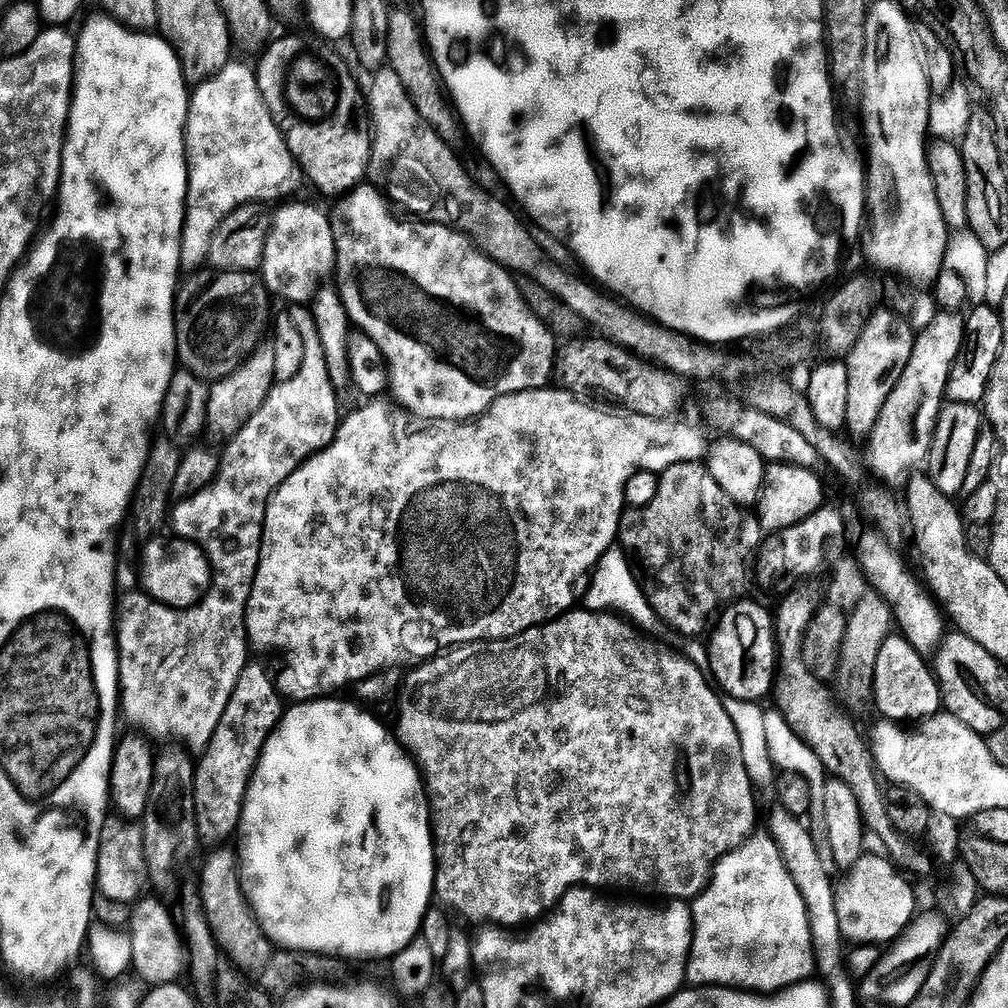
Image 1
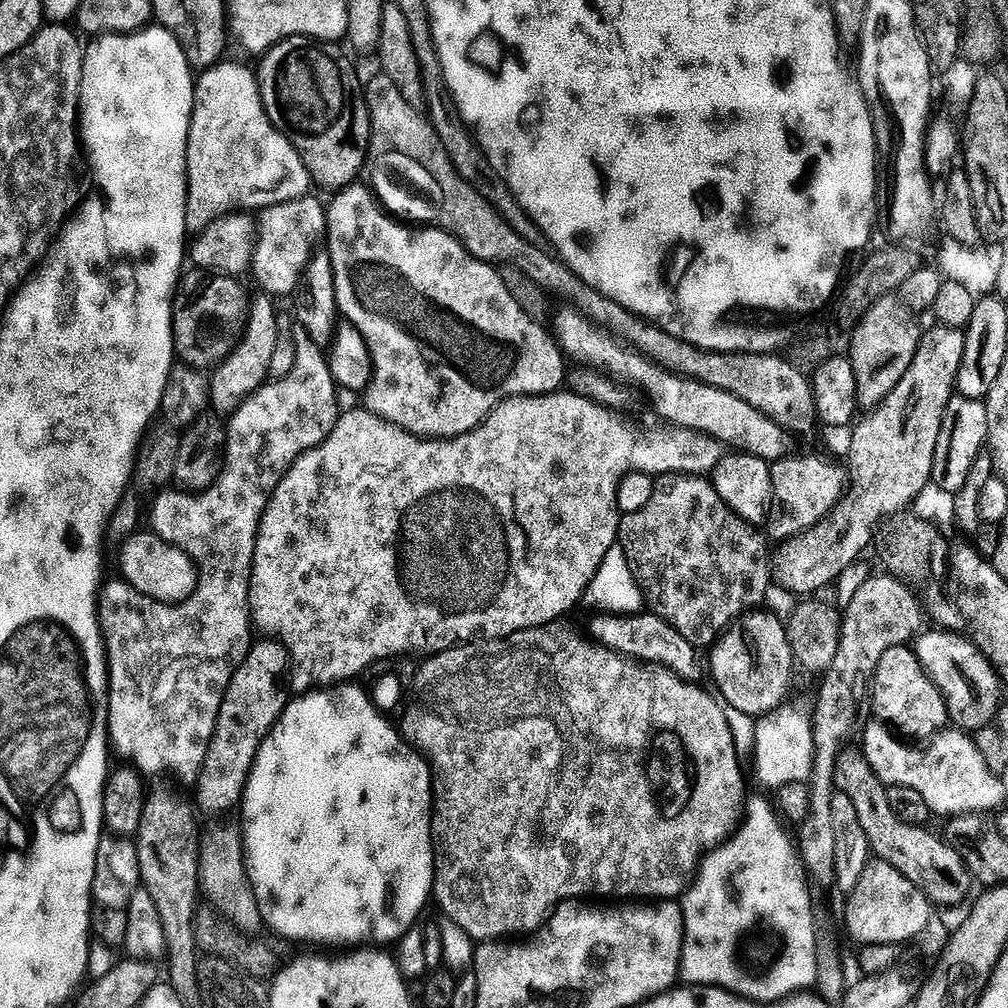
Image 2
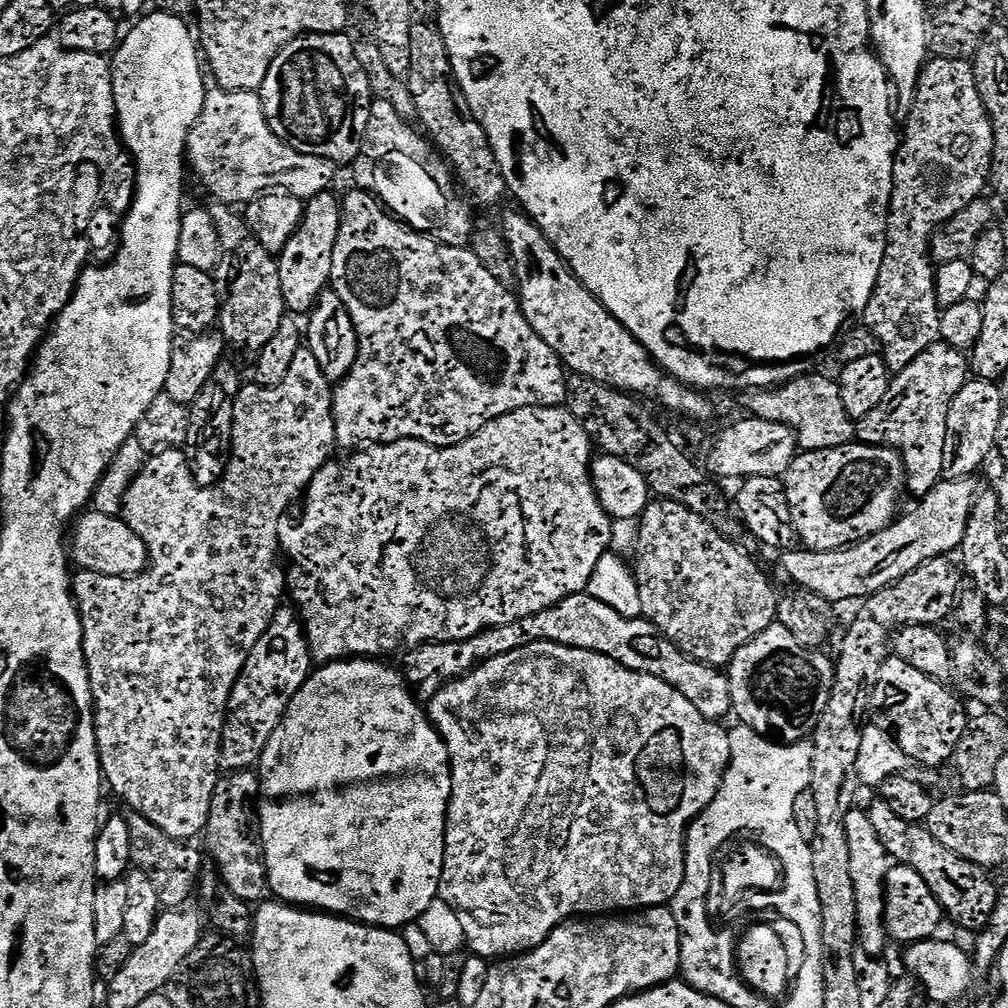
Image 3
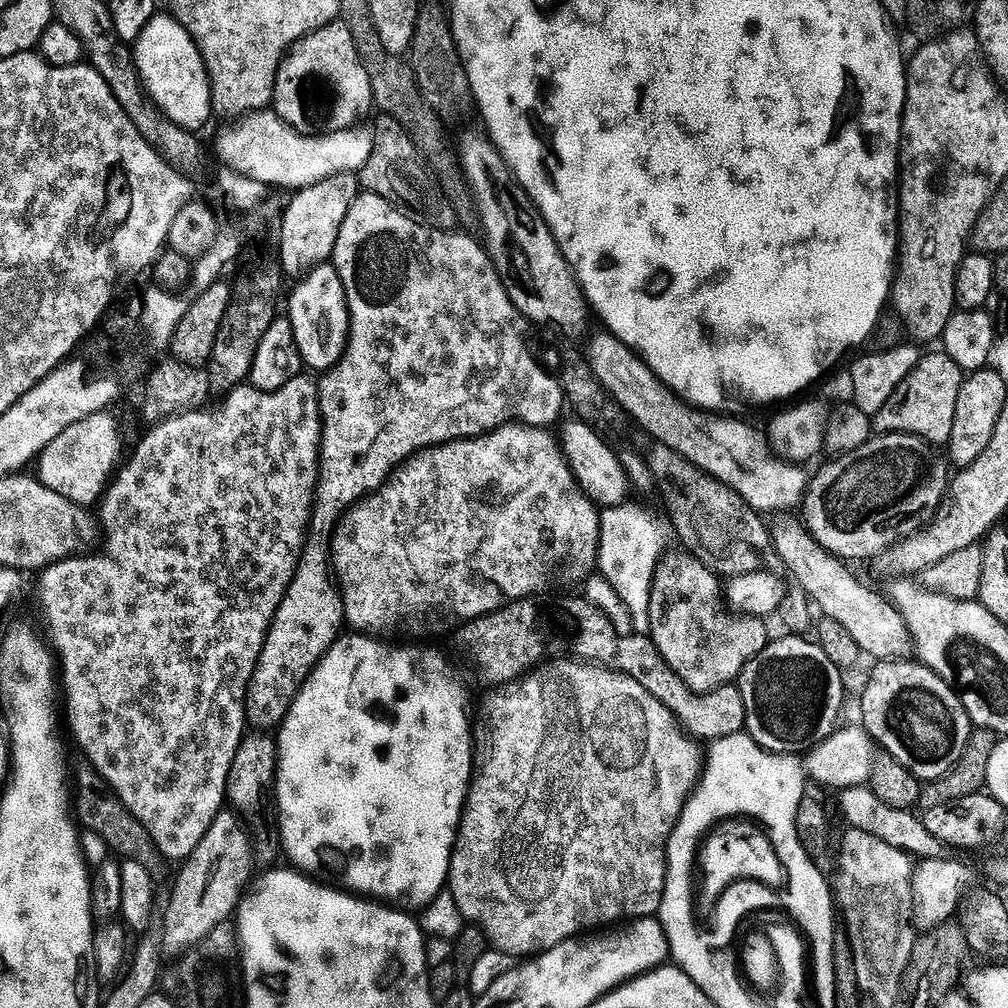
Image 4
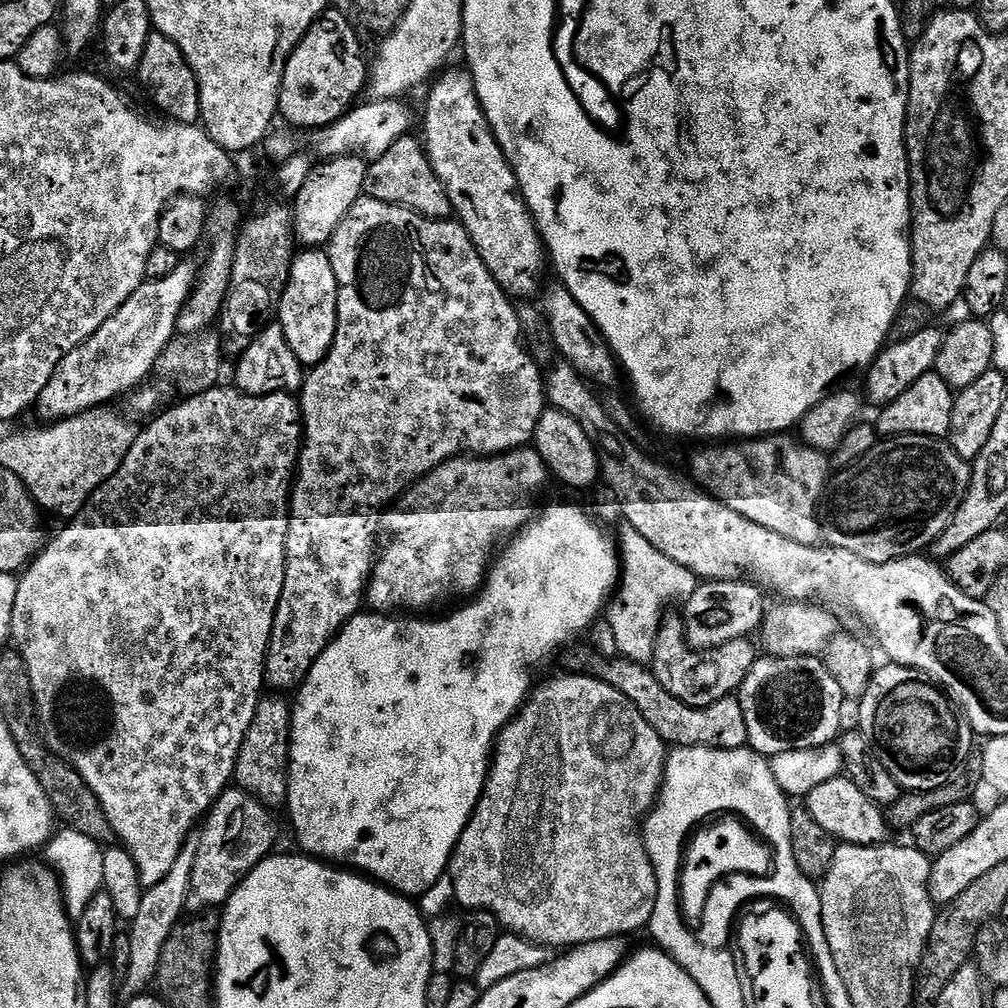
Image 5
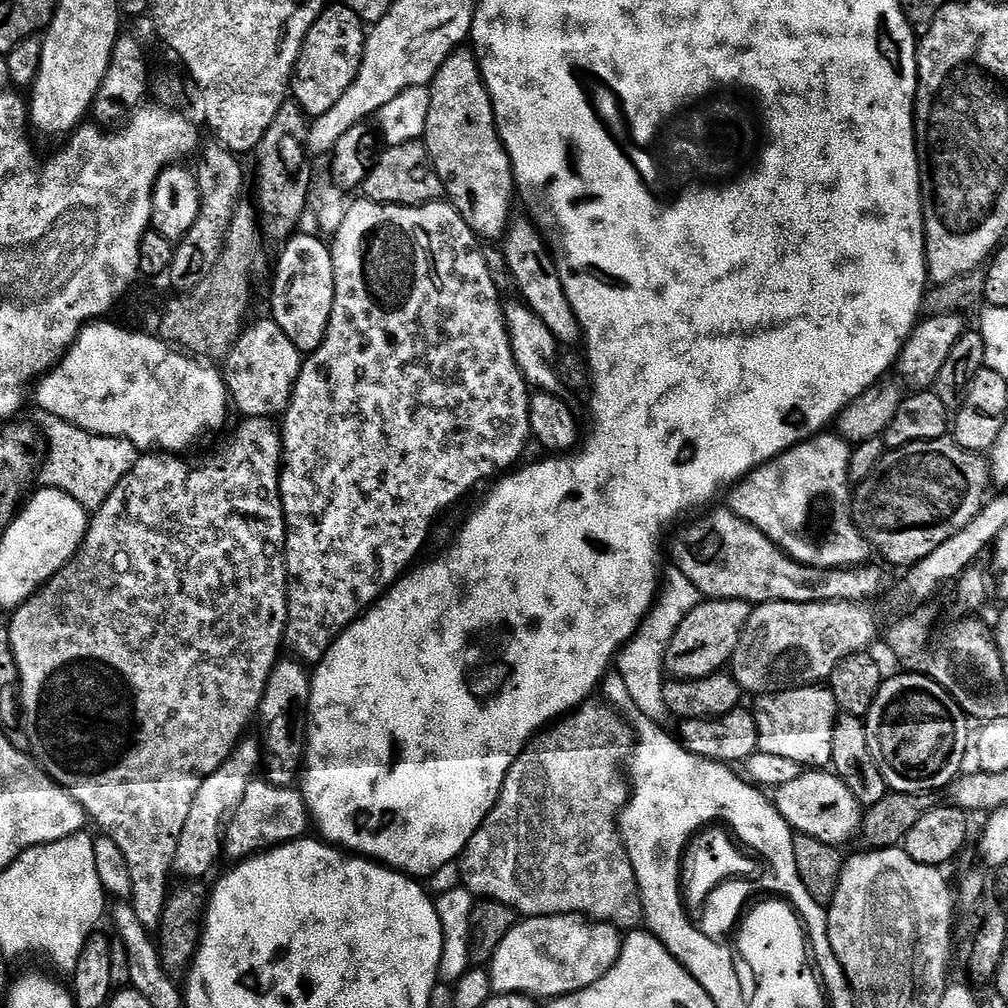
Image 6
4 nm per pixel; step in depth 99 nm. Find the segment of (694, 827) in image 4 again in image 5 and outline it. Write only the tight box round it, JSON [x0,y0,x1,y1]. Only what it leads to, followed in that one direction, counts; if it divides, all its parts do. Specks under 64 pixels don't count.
[642,746,792,870]

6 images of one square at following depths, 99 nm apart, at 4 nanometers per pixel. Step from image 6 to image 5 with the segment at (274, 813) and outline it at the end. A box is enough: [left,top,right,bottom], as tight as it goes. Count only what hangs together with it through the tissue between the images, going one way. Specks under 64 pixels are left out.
[187,786,276,908]

